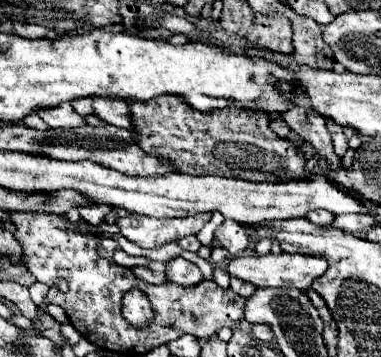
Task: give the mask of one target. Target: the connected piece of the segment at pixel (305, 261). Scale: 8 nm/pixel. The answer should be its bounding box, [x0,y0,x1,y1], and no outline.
[225,253,327,291]

